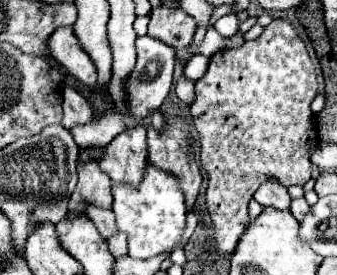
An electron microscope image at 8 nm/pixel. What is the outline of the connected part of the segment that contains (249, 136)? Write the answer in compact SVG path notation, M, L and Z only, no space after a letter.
M275 19L255 41L243 43L239 49L223 49L211 57L207 73L195 81L195 101L189 105L189 117L199 133L201 165L207 171L207 207L215 227L215 243L221 253L233 253L241 239L249 217L249 201L267 179L279 181L283 187L305 185L311 179L311 155L319 137L311 101L317 95L317 75L309 59L307 47L289 21Z

